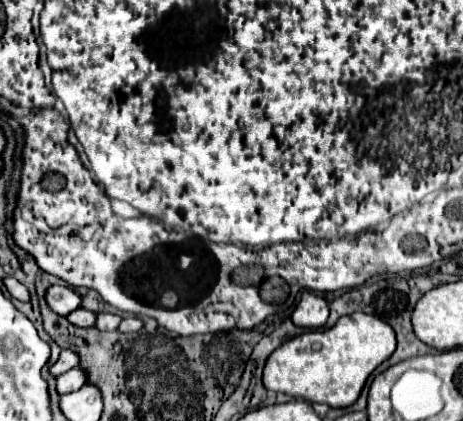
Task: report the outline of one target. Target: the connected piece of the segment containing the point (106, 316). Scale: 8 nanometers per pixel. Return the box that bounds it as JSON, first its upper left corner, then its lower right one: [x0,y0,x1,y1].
[96,313,120,331]

